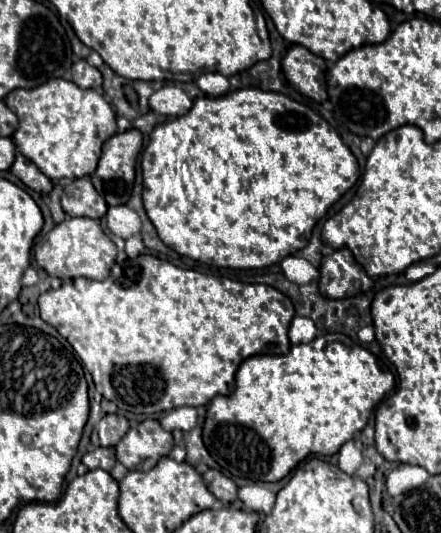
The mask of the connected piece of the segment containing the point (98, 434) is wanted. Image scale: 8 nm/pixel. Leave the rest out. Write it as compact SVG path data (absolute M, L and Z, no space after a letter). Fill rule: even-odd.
M107 414L91 434L91 442L97 447L115 446L125 432L129 430L129 422L121 414Z

